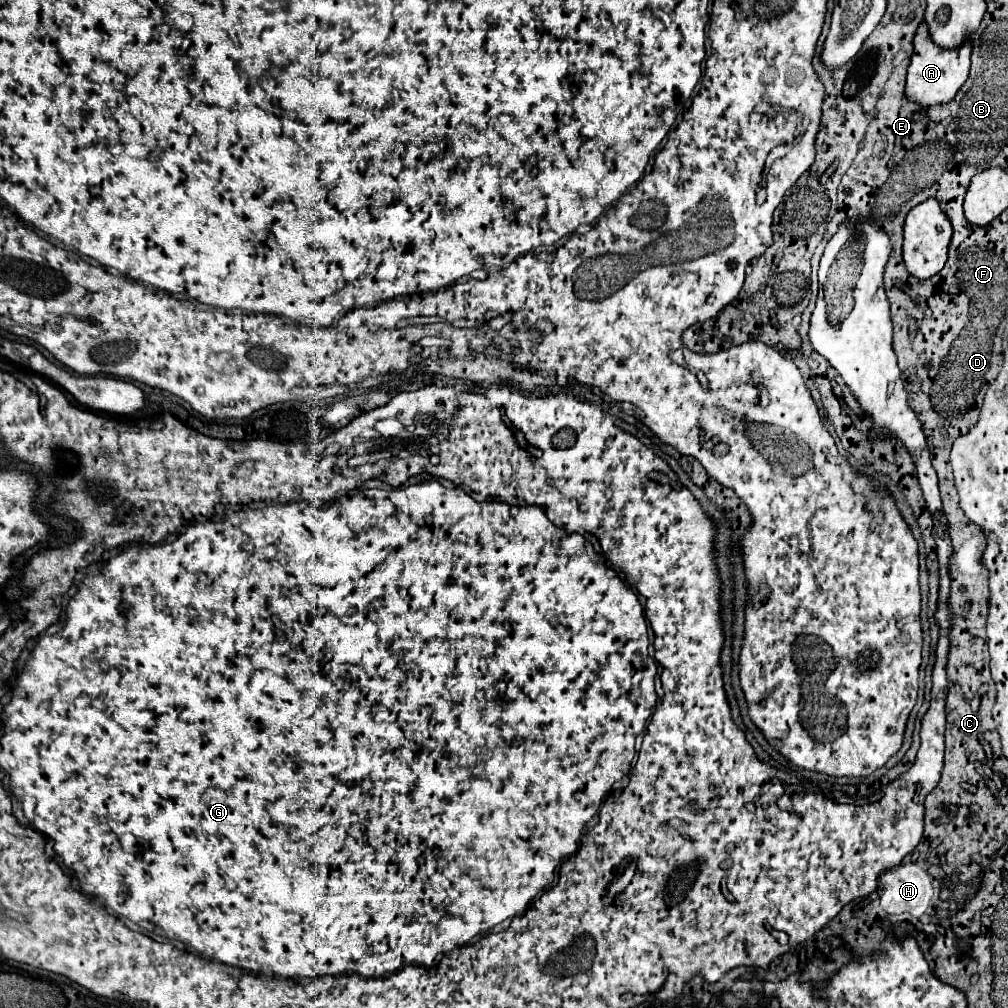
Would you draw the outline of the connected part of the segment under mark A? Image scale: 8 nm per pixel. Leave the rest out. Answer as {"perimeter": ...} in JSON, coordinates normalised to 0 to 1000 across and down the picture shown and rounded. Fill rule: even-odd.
{"perimeter":[[[913,23],[909,37],[907,37],[907,55],[905,55],[905,61],[903,61],[903,66],[901,66],[899,96],[903,100],[919,104],[919,106],[942,100],[960,76],[962,53],[964,53],[964,39],[962,37],[948,49],[935,49],[923,39],[921,25]]]}

